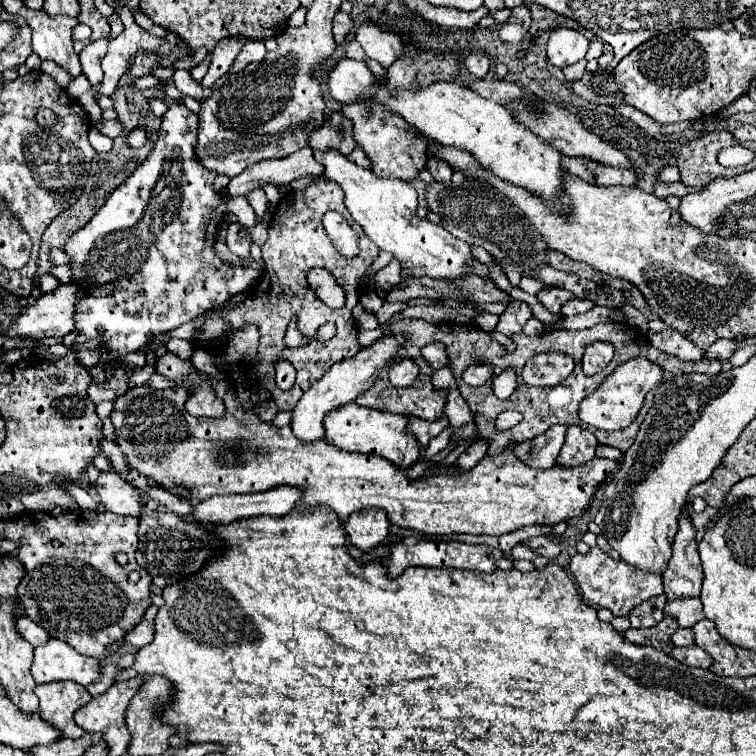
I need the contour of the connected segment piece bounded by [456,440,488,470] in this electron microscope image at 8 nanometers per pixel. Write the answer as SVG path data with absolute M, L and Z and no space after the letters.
M478 440L476 444L472 444L458 460L456 460L456 464L458 466L462 466L464 470L470 470L472 468L472 464L478 464L480 462L480 458L482 456L486 456L486 450L488 450L488 442L484 442L484 440Z

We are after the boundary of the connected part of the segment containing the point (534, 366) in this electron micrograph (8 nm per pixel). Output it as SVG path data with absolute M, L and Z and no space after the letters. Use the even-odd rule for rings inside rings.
M542 354L526 362L522 378L530 386L558 386L574 370L572 358L558 358L558 354Z

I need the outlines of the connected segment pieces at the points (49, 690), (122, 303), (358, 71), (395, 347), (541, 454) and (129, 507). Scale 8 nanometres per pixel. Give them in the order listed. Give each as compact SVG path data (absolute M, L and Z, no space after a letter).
M62 680L62 682L50 682L50 684L40 684L34 688L36 696L40 698L40 718L54 728L66 738L80 738L82 728L76 726L72 720L72 714L86 706L92 696L88 690L76 682Z
M182 102L170 104L162 116L160 136L148 158L108 196L106 204L92 216L92 220L76 230L64 244L64 254L70 256L72 282L84 288L84 296L76 302L74 310L74 334L94 340L100 336L100 344L112 356L126 356L146 346L150 336L166 334L180 324L198 318L202 312L216 304L222 304L232 294L244 294L256 286L256 270L244 266L226 266L212 250L216 226L224 214L238 216L238 222L250 232L258 220L244 196L230 198L216 194L212 184L216 172L202 168L194 156L198 130L198 116L190 112Z
M350 58L338 60L336 66L326 74L326 84L332 98L342 104L354 102L362 94L362 90L366 90L374 98L370 90L372 82L374 82L374 74L368 70L368 66L364 62Z
M382 336L374 344L362 348L356 356L336 362L316 384L312 384L312 388L308 388L308 392L304 392L302 400L292 410L294 436L300 440L308 440L308 442L324 438L324 424L322 424L324 416L334 408L354 402L356 396L360 396L362 392L372 388L376 376L382 372L382 368L388 366L388 362L392 362L398 356L398 352L402 348L404 348L404 336Z
M554 424L552 428L548 428L548 432L532 438L530 442L522 442L516 452L520 458L526 460L526 464L534 468L548 468L556 462L556 456L564 446L566 432L568 424Z
M100 472L98 480L94 482L94 490L98 492L102 504L116 514L126 516L140 516L142 508L138 502L138 494L130 484L126 484L114 472Z

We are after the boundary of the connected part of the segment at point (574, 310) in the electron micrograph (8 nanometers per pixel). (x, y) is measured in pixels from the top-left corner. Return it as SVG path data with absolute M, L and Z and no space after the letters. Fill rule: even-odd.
M574 298L574 300L570 300L570 302L566 302L566 304L562 306L562 314L582 314L582 312L592 310L592 308L594 308L592 300L580 300L580 298Z

